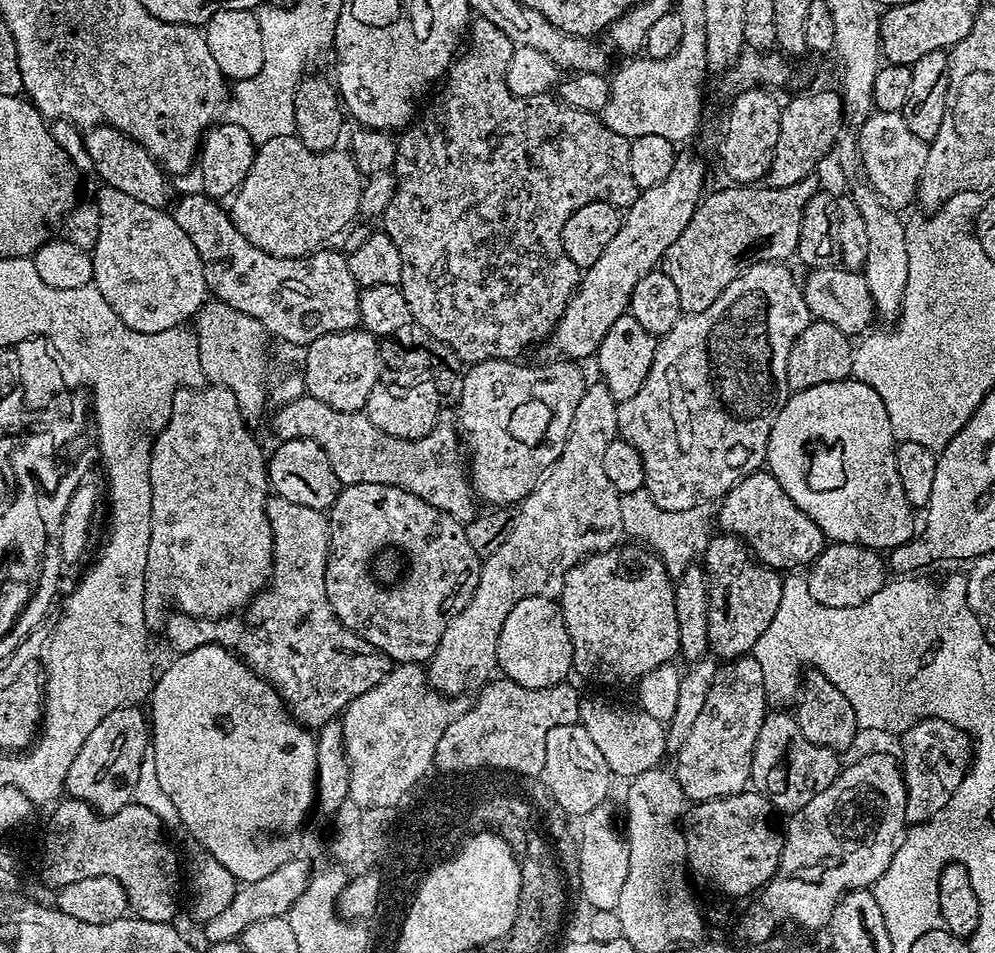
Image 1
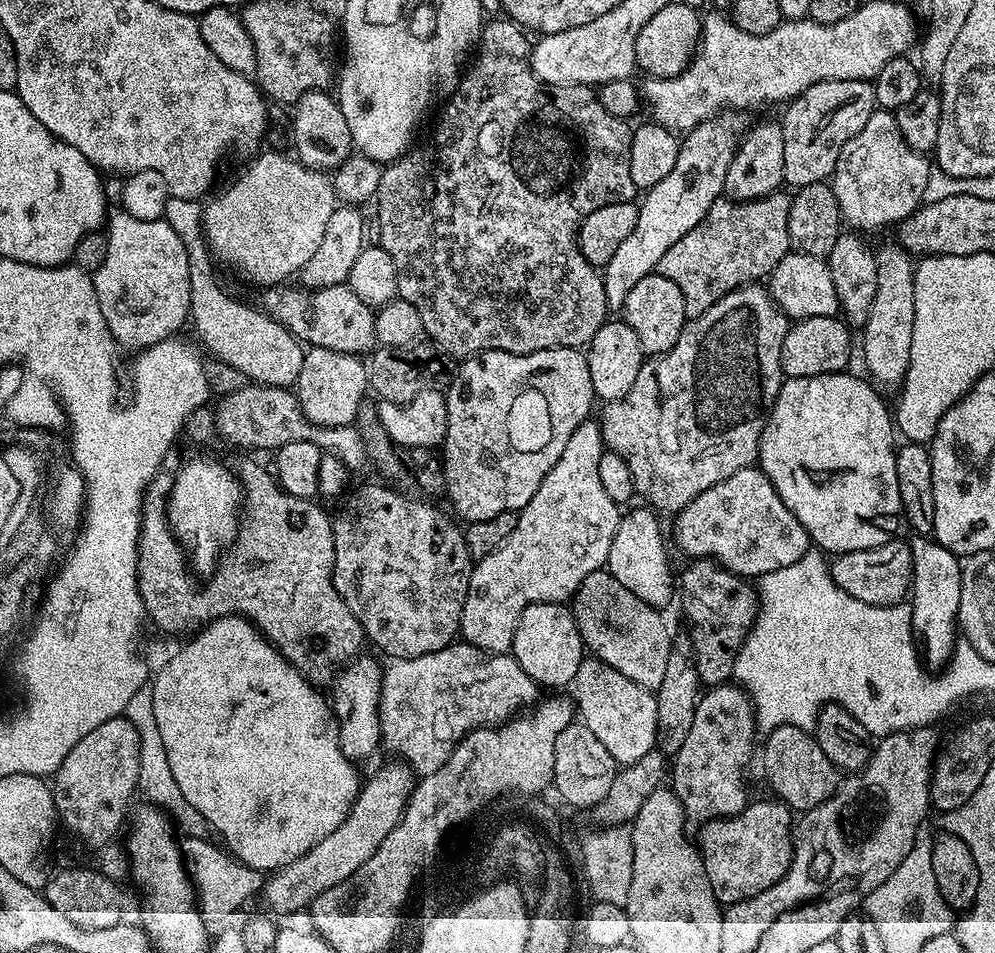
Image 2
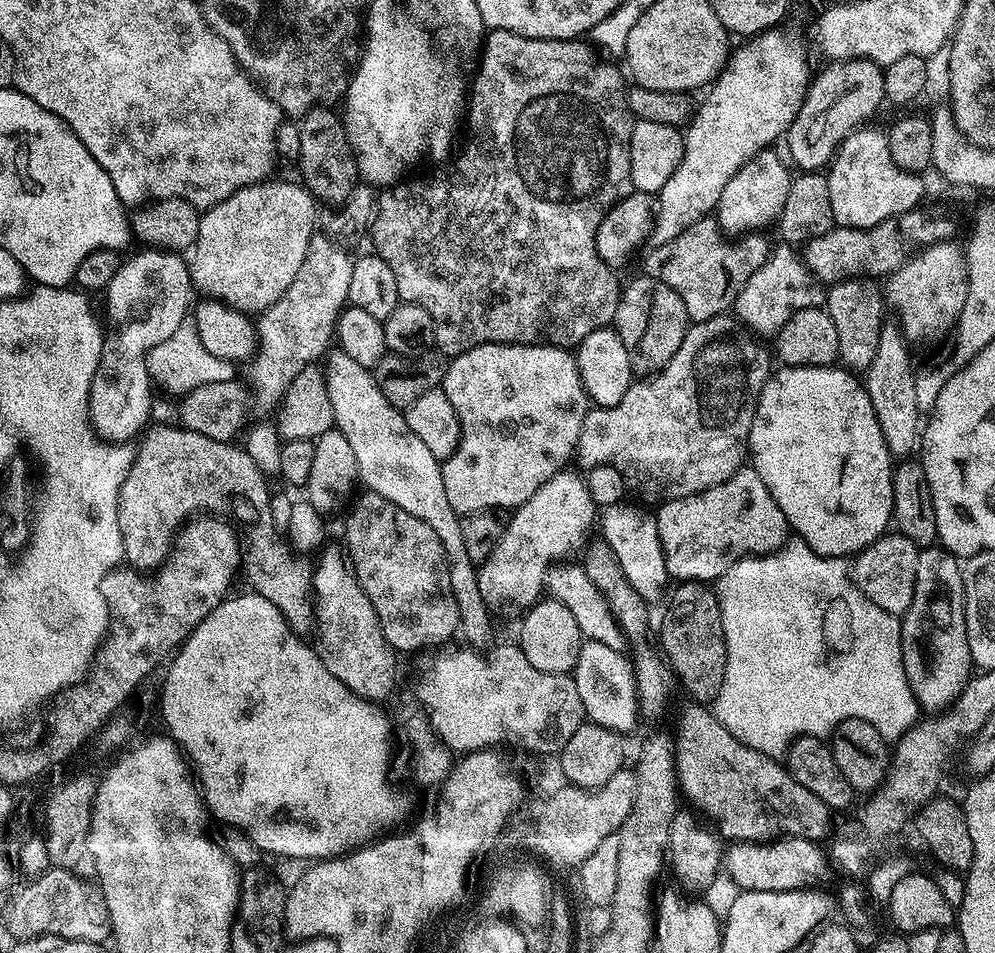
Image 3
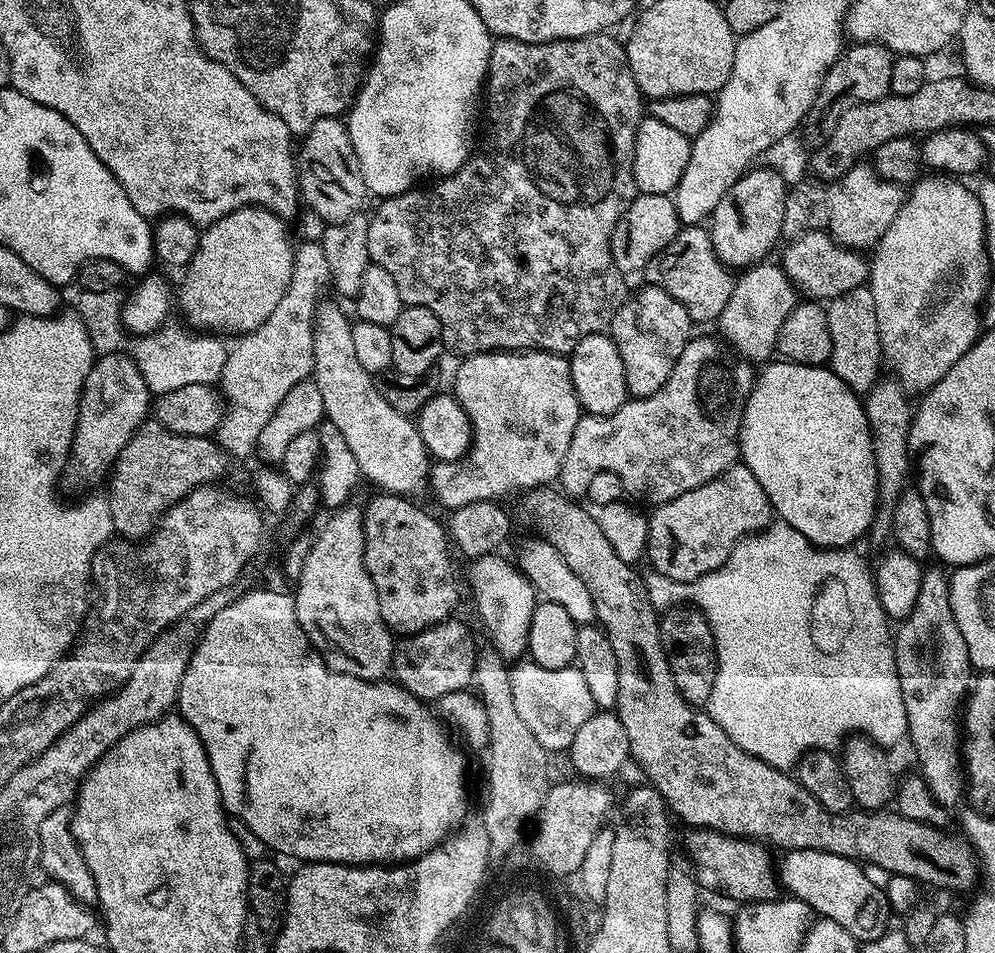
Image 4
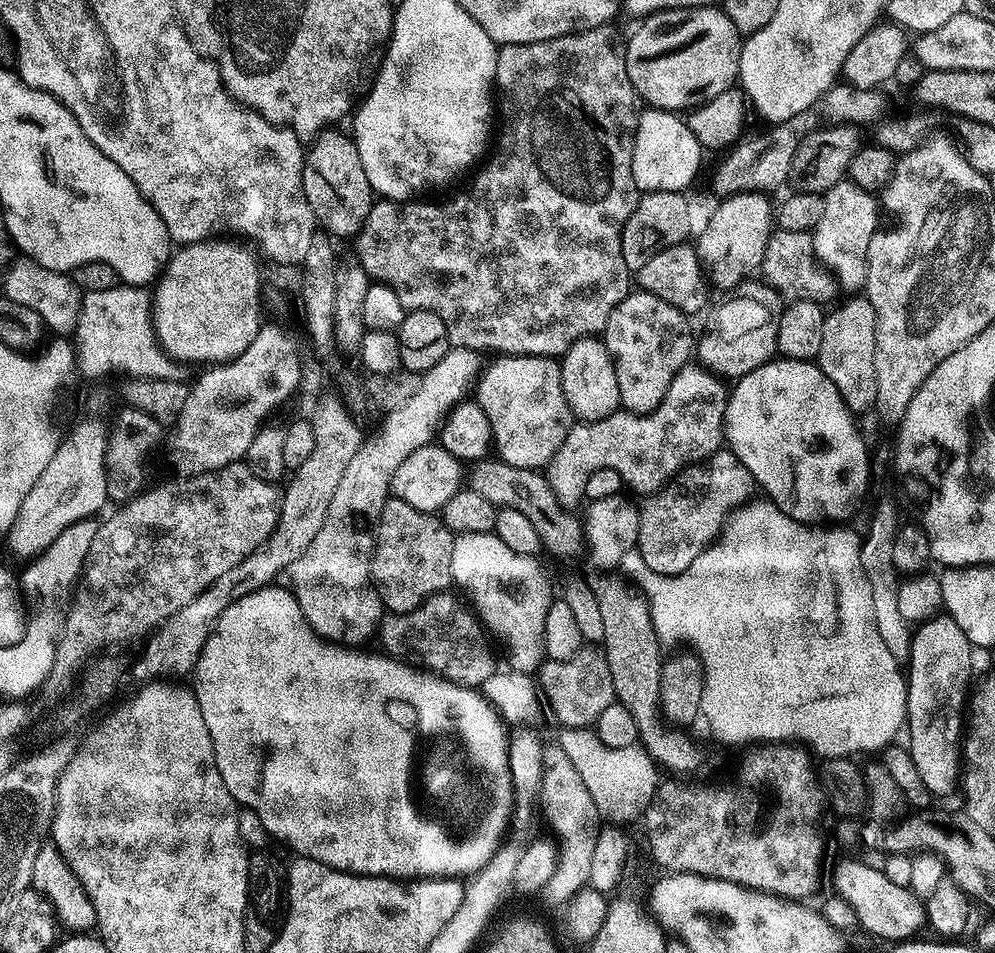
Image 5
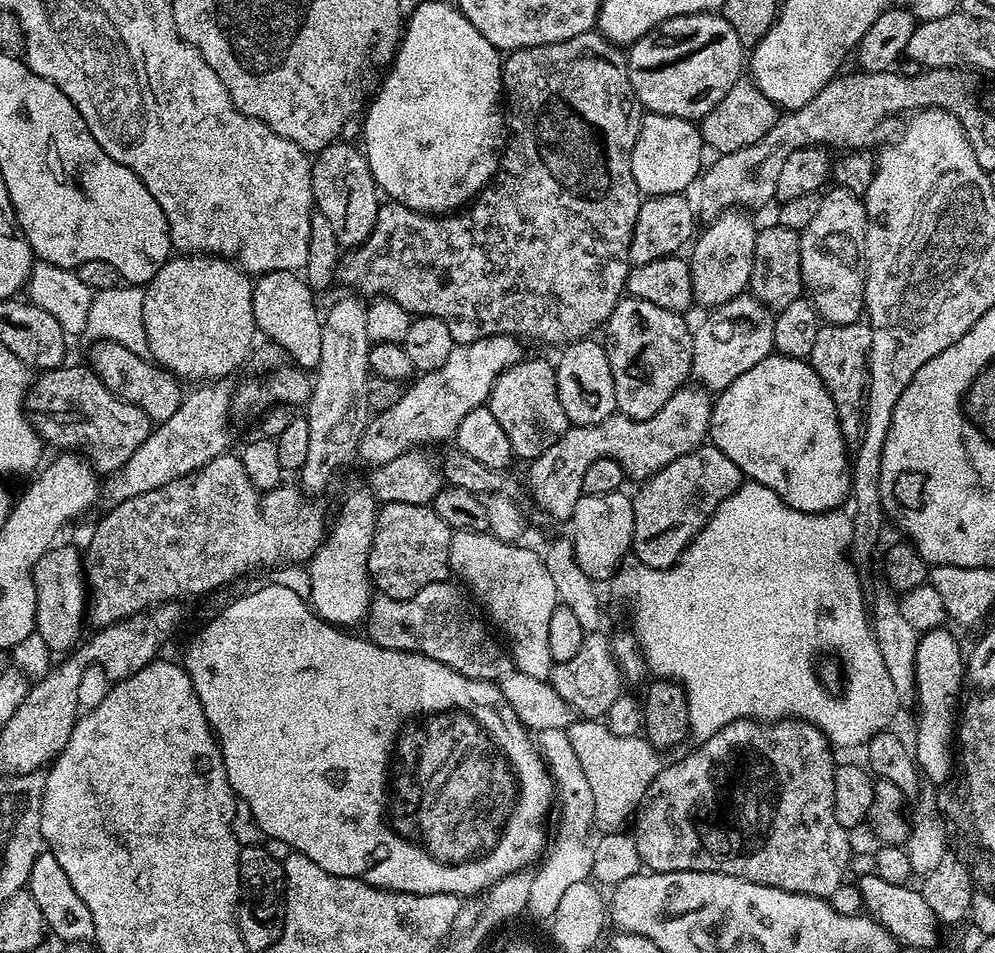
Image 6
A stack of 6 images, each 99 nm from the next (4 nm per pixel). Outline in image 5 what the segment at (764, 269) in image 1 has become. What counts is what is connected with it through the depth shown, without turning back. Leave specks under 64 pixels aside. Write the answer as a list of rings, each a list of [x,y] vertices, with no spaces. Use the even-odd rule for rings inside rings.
[[[689,362],[682,370],[678,370],[674,382],[670,382],[670,390],[666,390],[666,398],[662,398],[662,402],[653,412],[641,414],[617,410],[601,420],[573,423],[562,446],[546,465],[546,472],[552,481],[552,489],[558,502],[569,510],[579,509],[579,504],[585,503],[586,478],[594,474],[594,470],[618,470],[629,489],[632,487],[636,492],[655,494],[665,484],[675,480],[684,469],[707,462],[716,452],[721,451],[725,443],[724,419],[729,391],[729,385],[720,376],[708,371],[699,362]]]

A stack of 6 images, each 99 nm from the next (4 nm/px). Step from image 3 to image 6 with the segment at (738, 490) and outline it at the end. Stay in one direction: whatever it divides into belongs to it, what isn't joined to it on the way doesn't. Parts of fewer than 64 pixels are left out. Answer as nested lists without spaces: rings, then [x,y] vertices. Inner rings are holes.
[[[708,442],[695,448],[682,458],[674,458],[670,466],[658,470],[649,480],[643,481],[631,497],[634,506],[634,538],[631,551],[635,559],[648,568],[671,568],[688,549],[694,537],[718,510],[718,506],[742,483],[742,473],[722,450]]]

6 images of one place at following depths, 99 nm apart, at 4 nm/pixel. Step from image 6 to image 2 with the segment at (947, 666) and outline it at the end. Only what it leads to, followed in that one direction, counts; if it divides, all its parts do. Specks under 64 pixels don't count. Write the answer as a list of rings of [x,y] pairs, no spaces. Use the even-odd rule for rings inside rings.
[[[918,536],[911,541],[912,586],[910,607],[912,634],[925,668],[943,669],[952,658],[958,639],[958,619],[961,604],[963,567],[959,557],[935,540]]]

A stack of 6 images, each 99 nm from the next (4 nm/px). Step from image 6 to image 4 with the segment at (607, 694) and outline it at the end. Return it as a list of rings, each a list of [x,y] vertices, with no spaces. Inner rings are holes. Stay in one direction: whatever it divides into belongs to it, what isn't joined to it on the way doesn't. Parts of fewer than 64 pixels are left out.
[[[520,662],[515,667],[510,671],[509,680],[519,717],[549,754],[567,753],[578,730],[582,730],[582,726],[598,711],[583,670],[579,666],[550,670],[531,662]]]

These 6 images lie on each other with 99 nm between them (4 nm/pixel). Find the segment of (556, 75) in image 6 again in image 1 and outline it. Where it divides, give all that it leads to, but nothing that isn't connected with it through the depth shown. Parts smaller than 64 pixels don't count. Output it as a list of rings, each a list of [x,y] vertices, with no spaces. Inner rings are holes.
[[[483,18],[471,21],[466,32],[466,47],[453,59],[452,67],[439,85],[440,93],[433,98],[432,105],[424,113],[419,113],[420,121],[418,116],[415,122],[409,123],[407,129],[399,133],[396,140],[396,161],[392,164],[396,189],[382,213],[382,231],[390,238],[390,242],[394,242],[394,246],[398,246],[398,254],[402,258],[402,278],[398,286],[406,298],[406,306],[410,306],[414,323],[438,338],[438,342],[450,346],[450,350],[454,350],[460,361],[468,366],[487,360],[515,361],[523,357],[520,355],[527,348],[542,343],[544,339],[545,343],[555,333],[556,324],[563,318],[582,279],[581,269],[570,262],[562,246],[562,226],[566,226],[566,218],[570,218],[574,210],[582,210],[586,202],[606,202],[617,206],[633,204],[642,191],[634,182],[634,174],[630,174],[632,140],[629,137],[607,128],[597,113],[566,106],[555,95],[515,96],[510,91],[504,79],[513,47],[512,40],[506,38],[506,34],[498,30],[494,22]]]

